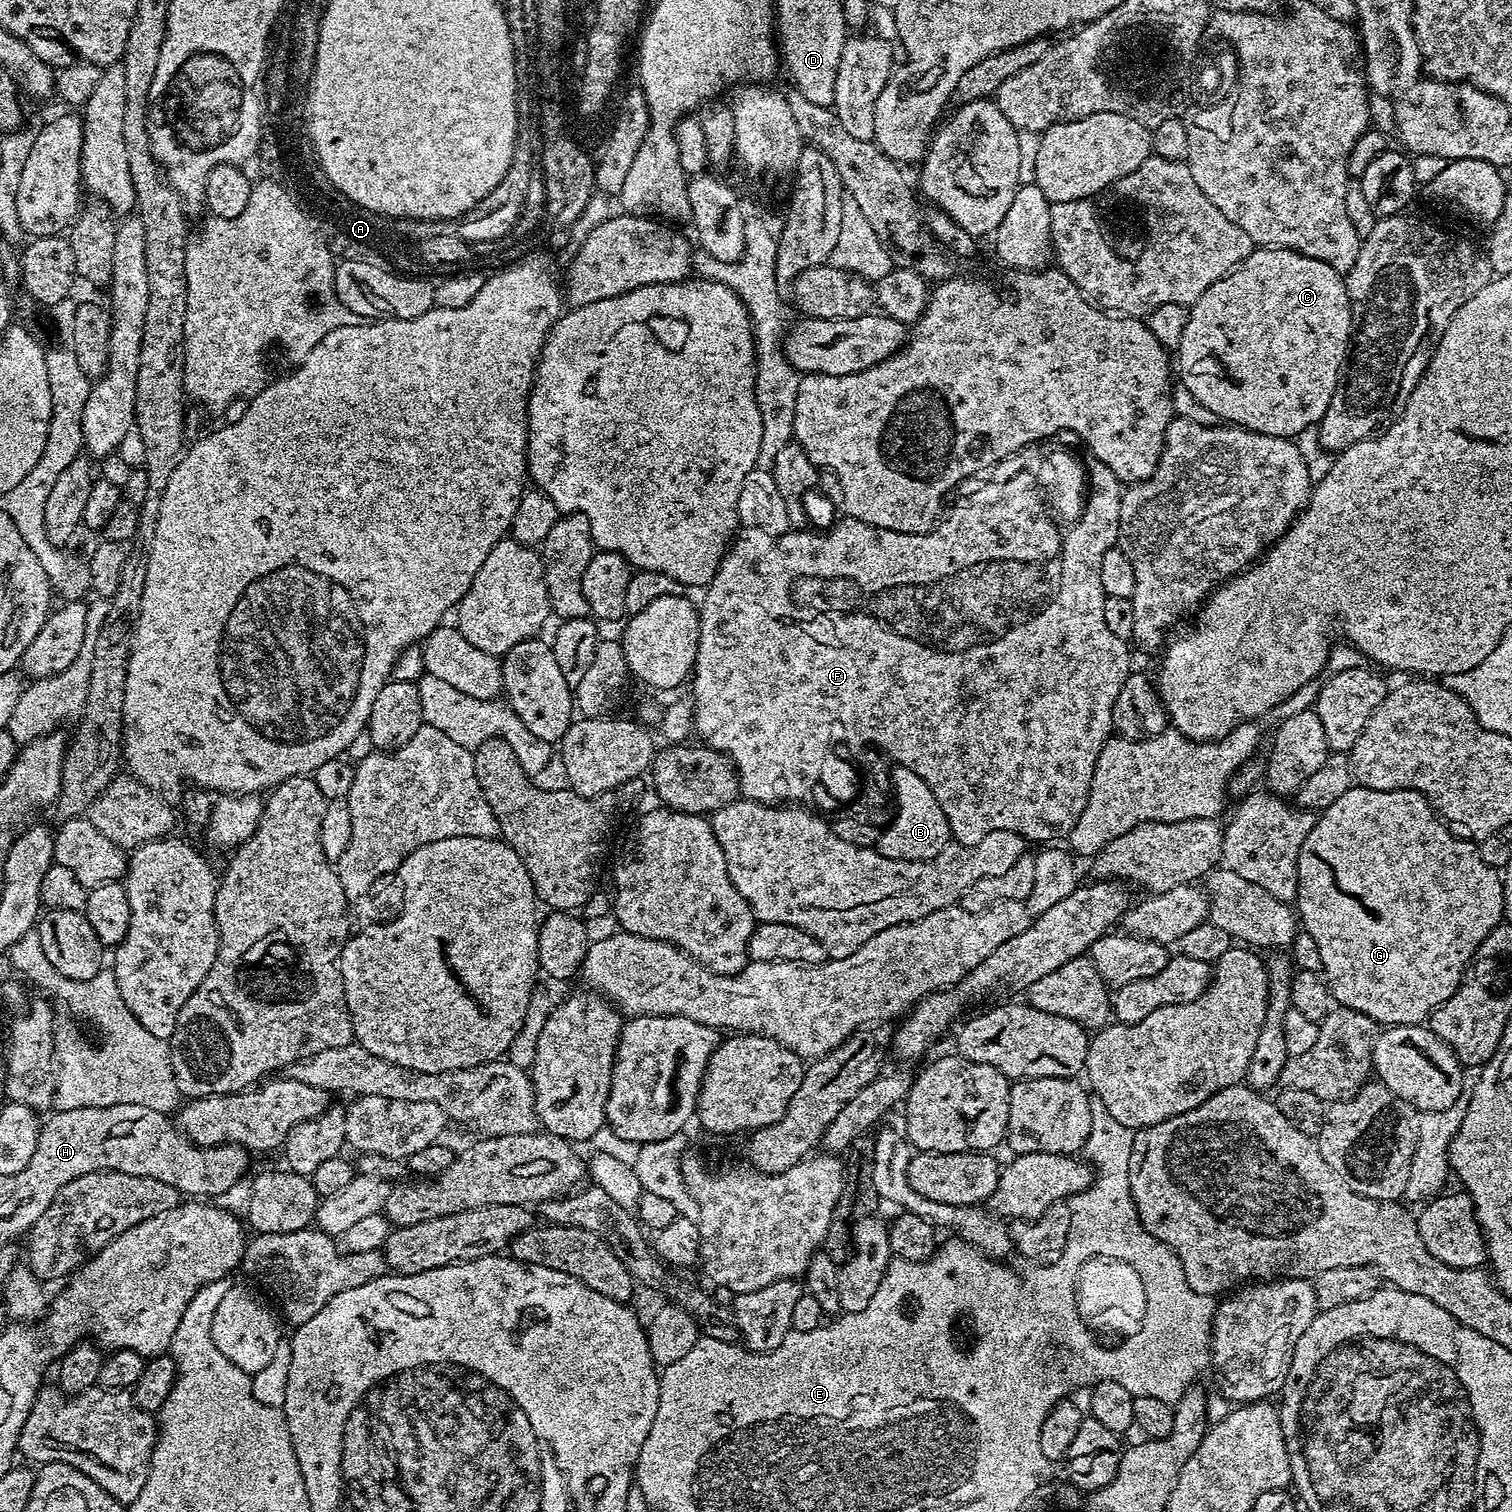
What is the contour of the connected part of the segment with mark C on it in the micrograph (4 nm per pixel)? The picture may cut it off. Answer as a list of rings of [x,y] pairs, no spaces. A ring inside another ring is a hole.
[[[1257,247],[1250,255],[1242,261],[1242,263],[1234,269],[1230,274],[1226,274],[1218,282],[1214,282],[1214,286],[1210,286],[1210,290],[1206,290],[1206,294],[1202,294],[1202,298],[1198,298],[1188,308],[1188,321],[1186,322],[1186,331],[1182,334],[1182,342],[1178,349],[1180,355],[1180,368],[1178,364],[1178,380],[1179,383],[1186,386],[1186,390],[1190,390],[1190,394],[1194,394],[1194,398],[1198,398],[1198,402],[1202,402],[1202,406],[1206,406],[1206,410],[1214,410],[1217,421],[1227,422],[1229,425],[1237,428],[1245,428],[1251,432],[1258,434],[1266,434],[1267,436],[1282,436],[1285,438],[1294,438],[1302,430],[1319,425],[1320,420],[1326,414],[1326,410],[1330,406],[1330,398],[1334,398],[1334,390],[1339,385],[1342,375],[1342,369],[1345,367],[1346,361],[1350,356],[1350,345],[1354,340],[1354,325],[1352,323],[1352,303],[1348,297],[1348,286],[1345,277],[1334,270],[1334,266],[1330,266],[1326,262],[1322,262],[1318,258],[1310,258],[1306,254],[1298,254],[1294,250],[1286,250],[1285,248],[1266,248]]]

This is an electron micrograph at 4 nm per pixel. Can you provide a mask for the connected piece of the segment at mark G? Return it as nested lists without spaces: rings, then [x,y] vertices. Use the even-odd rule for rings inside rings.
[[[1354,786],[1334,802],[1334,806],[1323,809],[1316,817],[1314,830],[1306,834],[1302,850],[1298,854],[1298,894],[1294,901],[1299,923],[1303,931],[1313,935],[1322,953],[1322,972],[1332,991],[1333,1001],[1341,1008],[1358,1010],[1380,1026],[1398,1024],[1424,1024],[1432,1011],[1460,985],[1464,971],[1472,961],[1478,946],[1504,920],[1504,882],[1501,873],[1483,861],[1483,851],[1471,839],[1457,834],[1429,804],[1423,792],[1414,790],[1370,790]]]

